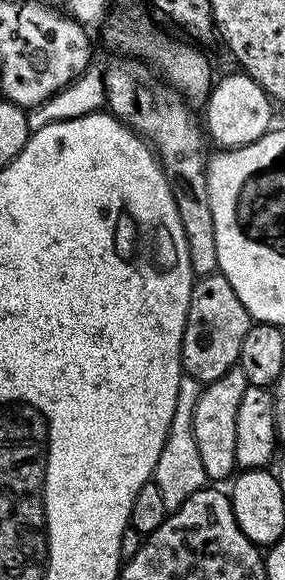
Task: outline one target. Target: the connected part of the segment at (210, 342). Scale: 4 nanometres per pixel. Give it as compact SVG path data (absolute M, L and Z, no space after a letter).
M220 273L200 276L194 282L189 306L191 321L183 329L181 370L204 385L238 366L239 349L243 349L243 337L247 337L251 320L247 309L243 309L243 301L235 297L231 281L227 281L227 277Z

